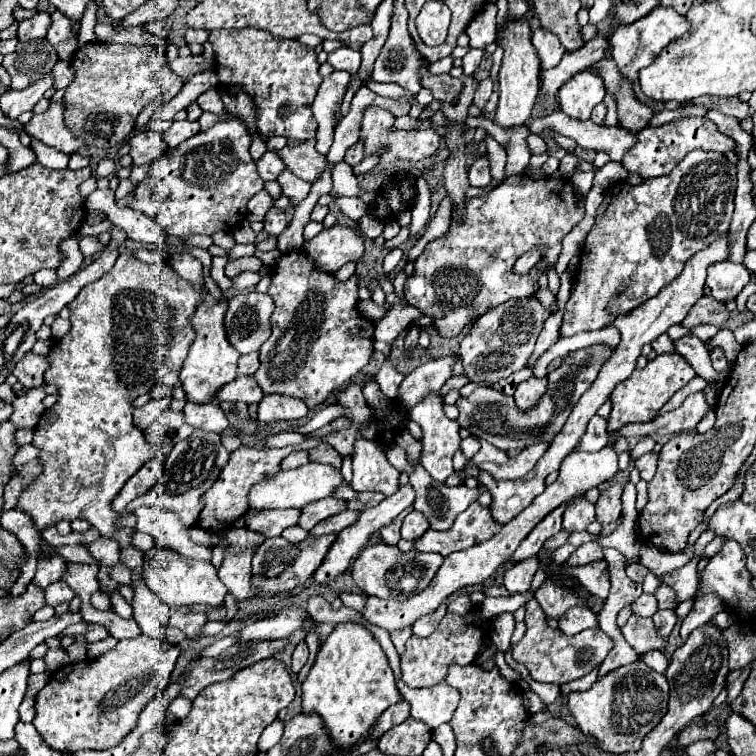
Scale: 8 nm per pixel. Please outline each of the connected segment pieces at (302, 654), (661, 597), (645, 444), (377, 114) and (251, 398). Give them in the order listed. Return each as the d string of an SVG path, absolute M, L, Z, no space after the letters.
M299 641L299 645L295 647L295 653L293 653L293 661L291 661L291 669L295 673L301 671L301 667L307 663L307 657L309 657L309 647L305 641Z
M659 587L655 591L655 597L657 597L657 603L659 603L659 609L671 609L671 605L673 605L673 591L671 589Z
M641 437L641 439L639 439L639 443L629 451L629 455L631 455L631 463L629 463L629 467L633 467L633 465L635 465L637 457L641 457L641 455L645 455L645 453L653 451L653 447L655 447L655 445L656 442L653 437Z
M367 107L363 111L363 121L361 121L361 141L363 141L363 157L377 155L379 157L379 167L391 167L395 163L419 163L427 157L433 157L439 149L441 137L437 131L393 131L395 115L381 109L381 107Z
M237 377L231 383L223 385L217 391L217 395L215 395L217 403L223 403L223 401L243 401L243 403L251 405L251 403L259 403L261 399L263 399L263 391L255 383L253 377Z

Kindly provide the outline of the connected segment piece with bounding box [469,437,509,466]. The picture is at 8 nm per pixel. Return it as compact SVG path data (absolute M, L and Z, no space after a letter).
M479 439L481 448L477 455L469 461L470 465L481 465L481 463L495 463L495 465L505 465L509 461L507 451L498 449L497 447L487 443L484 439Z

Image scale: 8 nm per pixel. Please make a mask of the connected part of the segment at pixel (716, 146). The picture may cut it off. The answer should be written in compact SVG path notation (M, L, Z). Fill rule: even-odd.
M689 117L689 119L677 119L673 123L665 123L661 127L647 127L639 133L639 141L629 149L629 153L623 157L623 167L631 173L641 175L641 179L653 179L653 177L661 177L667 175L669 171L673 171L677 167L677 163L695 149L703 149L703 151L717 151L717 153L729 153L735 151L735 143L731 137L717 133L717 127L713 125L713 121L709 121L707 117Z

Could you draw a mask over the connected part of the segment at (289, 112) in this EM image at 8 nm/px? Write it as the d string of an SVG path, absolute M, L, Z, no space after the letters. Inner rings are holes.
M219 29L219 31L211 31L209 41L213 43L215 71L219 75L219 81L223 85L239 83L255 99L257 127L261 135L265 137L281 135L291 141L309 141L315 137L317 121L313 121L311 103L323 79L319 75L319 61L313 47L305 47L297 39L279 39L257 29Z

